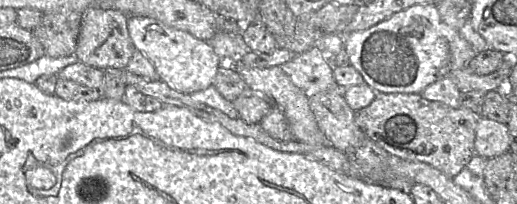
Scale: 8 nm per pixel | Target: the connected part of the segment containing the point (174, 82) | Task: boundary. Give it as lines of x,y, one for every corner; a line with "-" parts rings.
129,17
127,26
136,50
152,62
159,79
170,88
192,94
214,85
220,68
220,58
209,42
150,17

